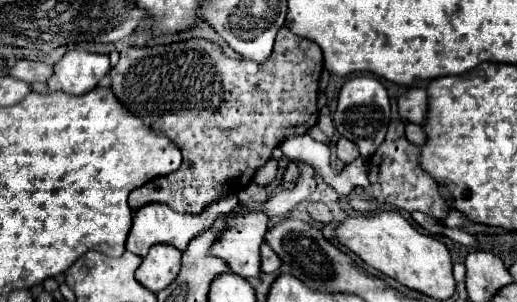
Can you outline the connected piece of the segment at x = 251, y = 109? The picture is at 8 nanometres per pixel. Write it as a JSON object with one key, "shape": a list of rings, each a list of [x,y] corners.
{"shape":[[[283,26],[279,32],[277,32],[277,38],[275,38],[275,48],[273,48],[273,54],[257,64],[257,62],[251,62],[251,60],[233,60],[233,58],[227,58],[221,48],[209,40],[201,40],[201,38],[193,38],[193,40],[185,40],[185,42],[173,42],[173,44],[167,44],[167,46],[153,46],[153,48],[125,48],[121,50],[121,58],[117,62],[117,66],[111,68],[111,90],[113,94],[117,96],[117,100],[131,112],[135,114],[137,118],[141,118],[153,132],[161,134],[161,136],[167,136],[171,142],[175,142],[181,152],[183,152],[183,164],[179,170],[163,176],[163,178],[157,178],[157,180],[151,180],[147,182],[145,186],[133,190],[129,194],[129,206],[131,210],[139,210],[147,204],[153,204],[153,202],[161,202],[161,204],[167,204],[171,206],[173,210],[181,212],[181,214],[199,214],[207,208],[207,204],[223,198],[223,196],[229,196],[229,194],[239,194],[241,188],[247,188],[255,176],[255,172],[271,158],[273,150],[289,136],[295,136],[295,134],[305,134],[311,126],[317,124],[317,92],[319,92],[319,78],[321,78],[321,72],[323,72],[323,56],[321,56],[321,48],[317,44],[313,44],[311,40],[305,40],[297,34],[293,34],[287,26]]]}

